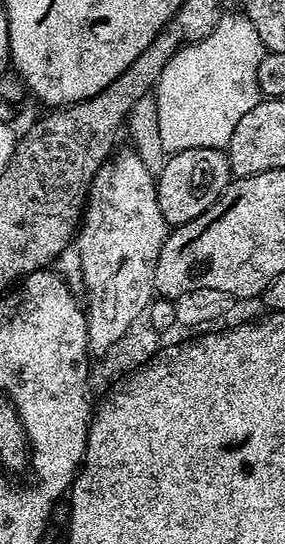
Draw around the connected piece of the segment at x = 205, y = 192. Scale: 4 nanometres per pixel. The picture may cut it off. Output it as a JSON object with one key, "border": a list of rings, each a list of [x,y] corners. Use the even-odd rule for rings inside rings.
{"border":[[[186,149],[170,154],[163,170],[157,173],[155,198],[168,226],[184,225],[201,215],[227,189],[233,180],[231,164],[221,149]]]}

